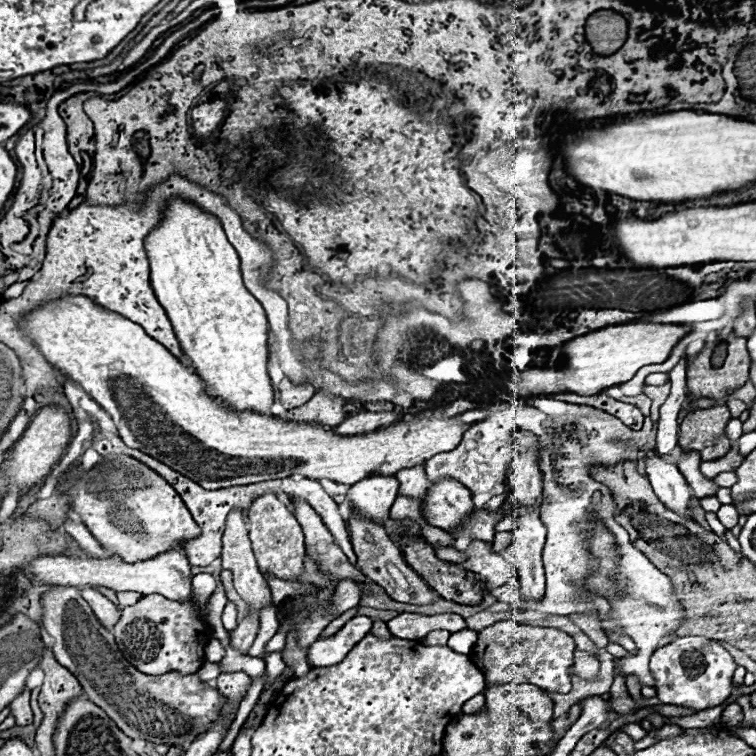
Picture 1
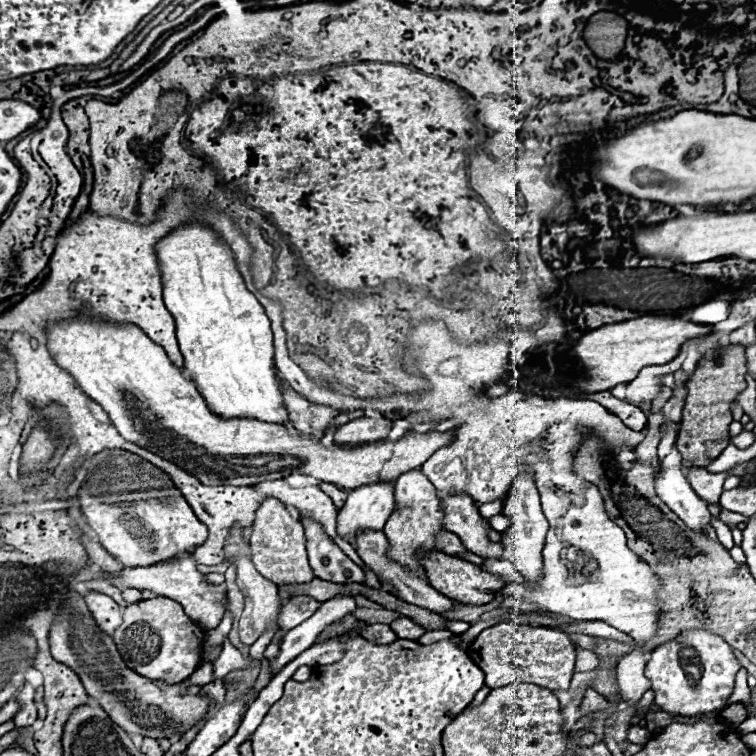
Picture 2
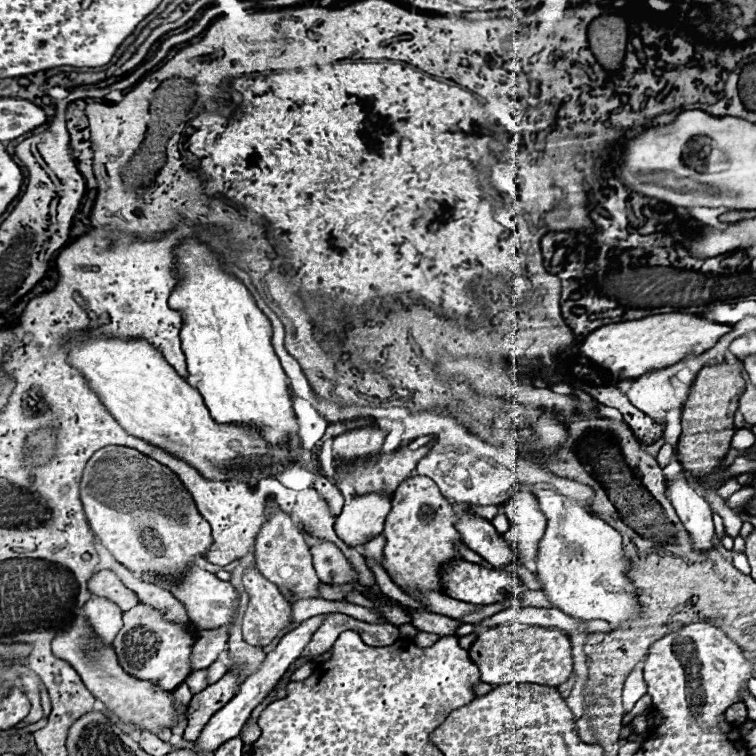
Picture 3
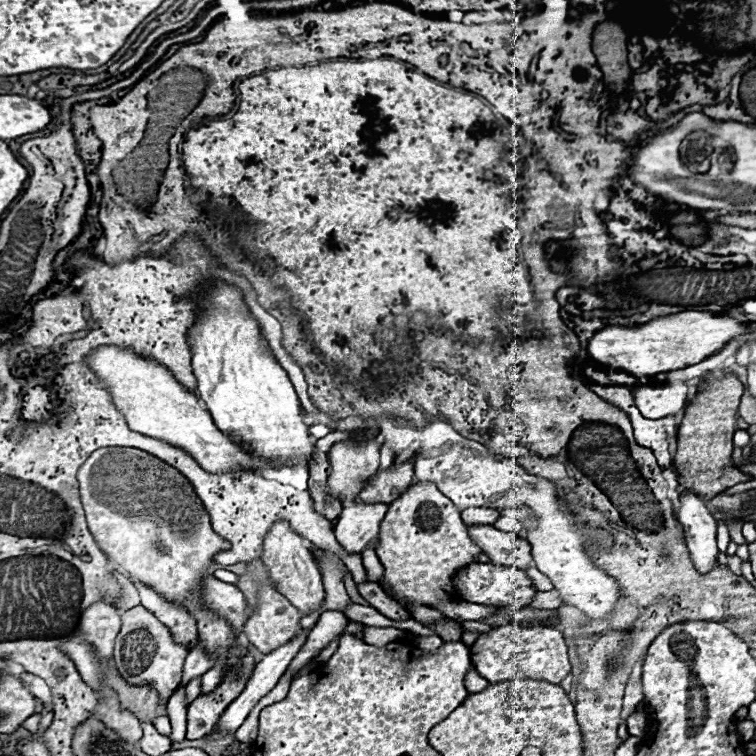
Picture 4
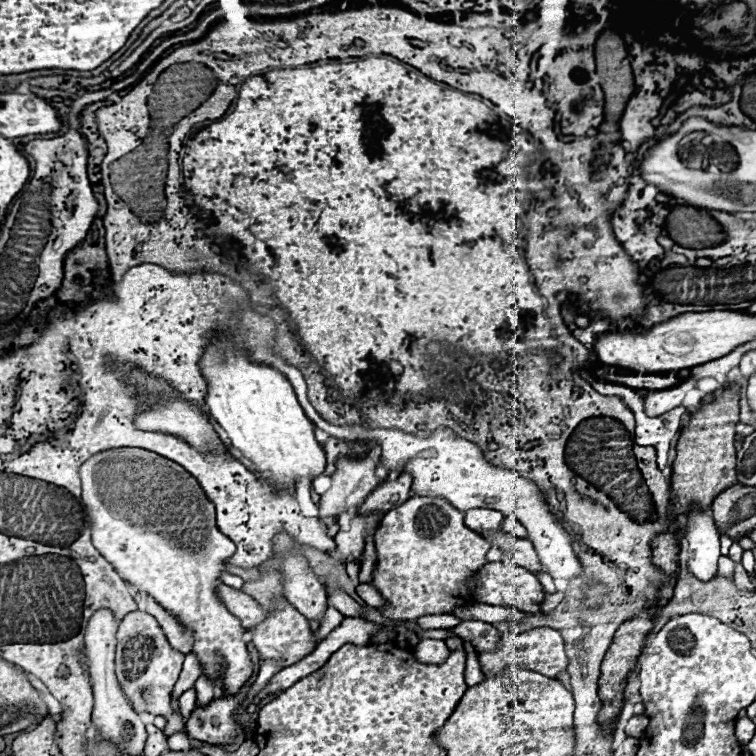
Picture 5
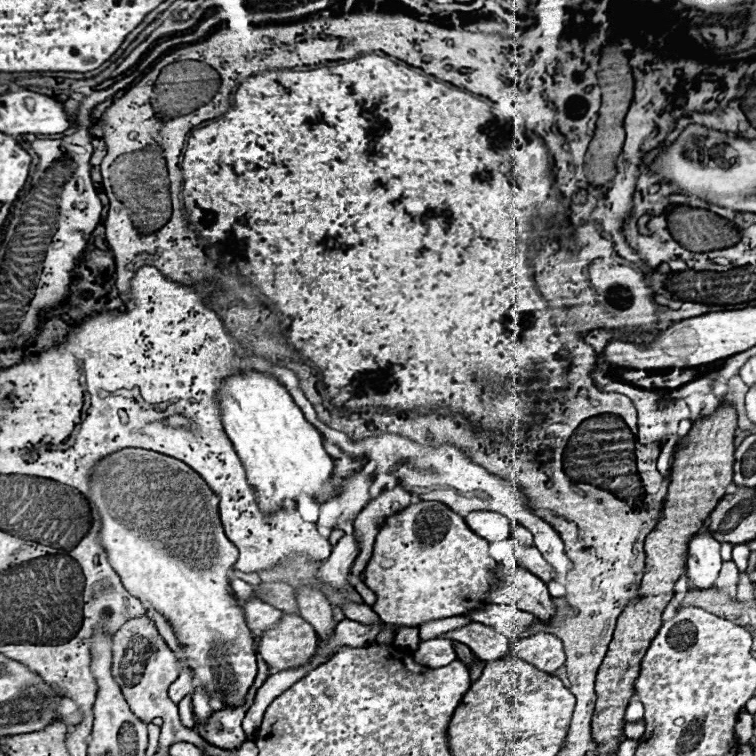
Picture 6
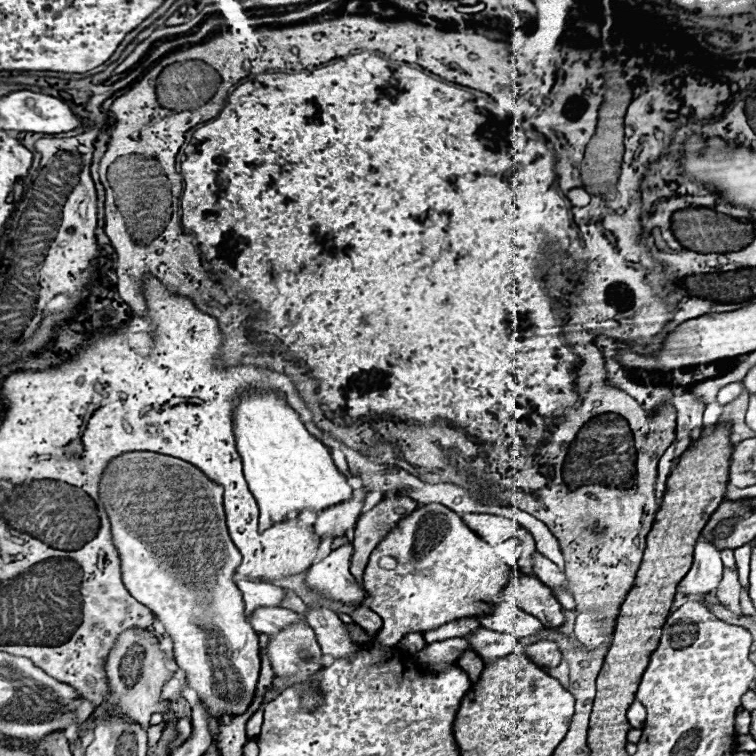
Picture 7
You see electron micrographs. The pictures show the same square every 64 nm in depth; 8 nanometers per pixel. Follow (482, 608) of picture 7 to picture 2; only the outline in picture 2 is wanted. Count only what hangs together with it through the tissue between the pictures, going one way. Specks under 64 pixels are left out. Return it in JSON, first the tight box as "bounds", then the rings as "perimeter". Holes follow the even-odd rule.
{"bounds":[384,470,444,580],"perimeter":[[[408,470],[406,474],[400,474],[396,480],[396,510],[392,512],[392,516],[388,518],[386,526],[384,526],[384,534],[390,540],[390,558],[400,562],[402,566],[410,568],[416,576],[426,580],[424,570],[420,568],[420,564],[414,560],[414,550],[436,550],[434,544],[434,534],[444,530],[442,526],[442,512],[440,512],[440,502],[436,498],[436,490],[432,486],[432,482],[418,470]]]}

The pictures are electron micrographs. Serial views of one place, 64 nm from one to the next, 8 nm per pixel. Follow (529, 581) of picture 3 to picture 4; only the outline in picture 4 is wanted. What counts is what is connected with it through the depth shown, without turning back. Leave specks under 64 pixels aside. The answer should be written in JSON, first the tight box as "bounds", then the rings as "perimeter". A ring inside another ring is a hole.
{"bounds":[526,568,552,590],"perimeter":[[[526,568],[526,574],[530,574],[530,578],[532,578],[536,590],[550,590],[550,588],[552,588],[550,580],[548,580],[546,576],[542,576],[536,568]]]}

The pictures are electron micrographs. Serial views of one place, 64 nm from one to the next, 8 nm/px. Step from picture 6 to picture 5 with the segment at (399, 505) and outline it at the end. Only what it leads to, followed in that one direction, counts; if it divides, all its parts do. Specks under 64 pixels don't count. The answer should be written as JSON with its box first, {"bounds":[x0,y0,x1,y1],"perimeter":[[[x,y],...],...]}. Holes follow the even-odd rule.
{"bounds":[358,472,412,514],"perimeter":[[[402,472],[396,480],[384,480],[380,482],[362,502],[362,506],[358,508],[362,514],[370,512],[388,512],[396,502],[402,504],[406,500],[406,496],[410,496],[410,484],[412,484],[412,476],[408,472]]]}

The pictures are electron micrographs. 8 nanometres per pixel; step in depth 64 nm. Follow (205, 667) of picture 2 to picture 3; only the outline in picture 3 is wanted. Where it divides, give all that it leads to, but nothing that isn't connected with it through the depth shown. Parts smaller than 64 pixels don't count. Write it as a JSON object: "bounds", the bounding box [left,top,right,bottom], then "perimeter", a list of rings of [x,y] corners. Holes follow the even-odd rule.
{"bounds":[186,670,208,694],"perimeter":[[[198,670],[186,678],[186,684],[190,686],[192,694],[198,694],[208,686],[208,670]]]}

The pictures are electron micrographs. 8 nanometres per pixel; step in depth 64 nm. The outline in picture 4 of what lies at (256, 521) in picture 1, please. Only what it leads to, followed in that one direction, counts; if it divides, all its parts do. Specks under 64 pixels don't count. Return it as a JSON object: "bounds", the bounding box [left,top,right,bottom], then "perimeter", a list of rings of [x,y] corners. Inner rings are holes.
{"bounds":[260,520,324,612],"perimeter":[[[278,520],[270,526],[270,530],[262,542],[260,560],[262,560],[264,568],[268,570],[270,580],[276,584],[276,590],[280,594],[284,594],[290,600],[290,604],[296,606],[300,612],[312,612],[324,600],[322,578],[314,564],[314,558],[308,550],[308,542],[302,536],[298,536],[290,528],[290,524],[286,524],[284,520]]]}

